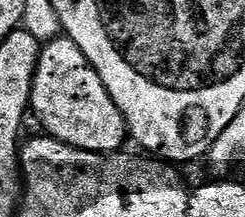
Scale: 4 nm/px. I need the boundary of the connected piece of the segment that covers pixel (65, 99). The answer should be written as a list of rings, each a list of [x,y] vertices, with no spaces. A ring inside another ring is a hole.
[[[68,37],[52,39],[50,43],[41,48],[41,56],[35,69],[33,88],[29,105],[32,114],[37,114],[37,119],[42,123],[49,138],[58,139],[61,143],[71,145],[75,149],[83,149],[100,155],[111,155],[122,150],[127,143],[127,128],[123,113],[115,105],[111,93],[103,85],[99,73],[87,61],[87,57],[75,45],[75,41]]]

